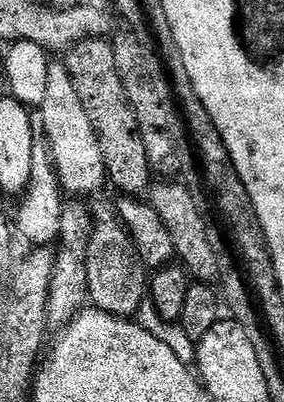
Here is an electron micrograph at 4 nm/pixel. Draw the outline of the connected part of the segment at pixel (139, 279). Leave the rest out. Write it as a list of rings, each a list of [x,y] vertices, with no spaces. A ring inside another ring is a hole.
[[[123,228],[106,230],[90,251],[88,297],[91,305],[108,314],[128,318],[135,315],[146,301],[149,286],[150,278],[146,267],[140,261],[136,246],[128,237],[128,231]]]

